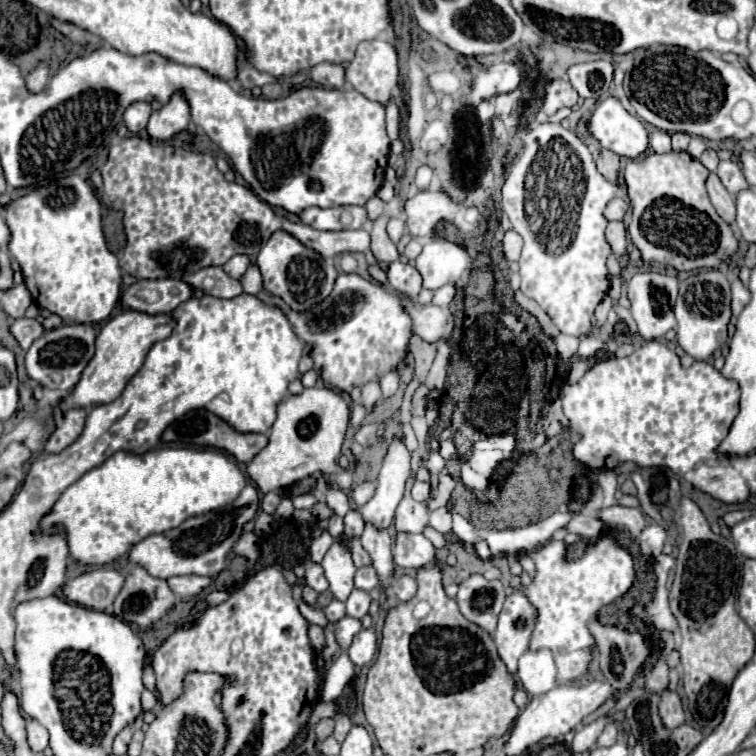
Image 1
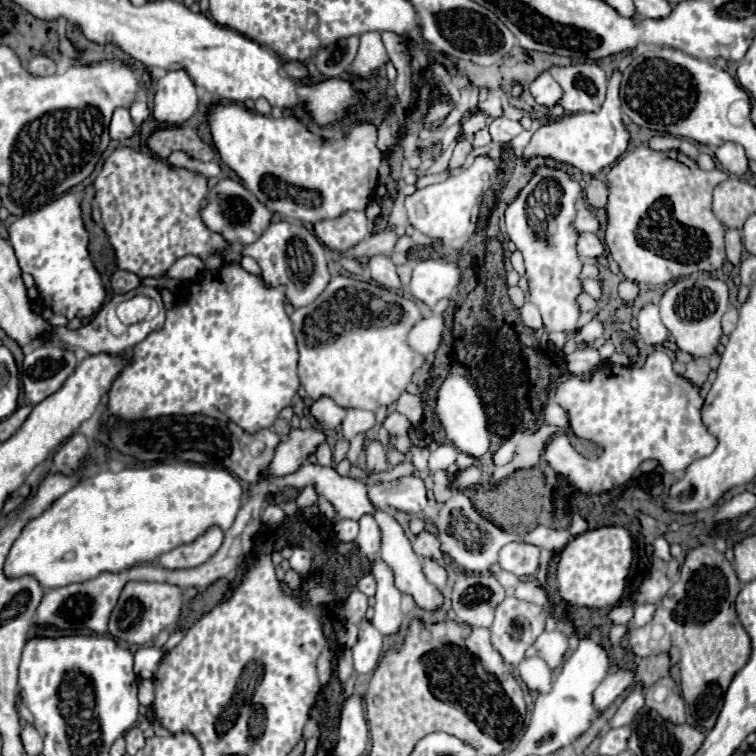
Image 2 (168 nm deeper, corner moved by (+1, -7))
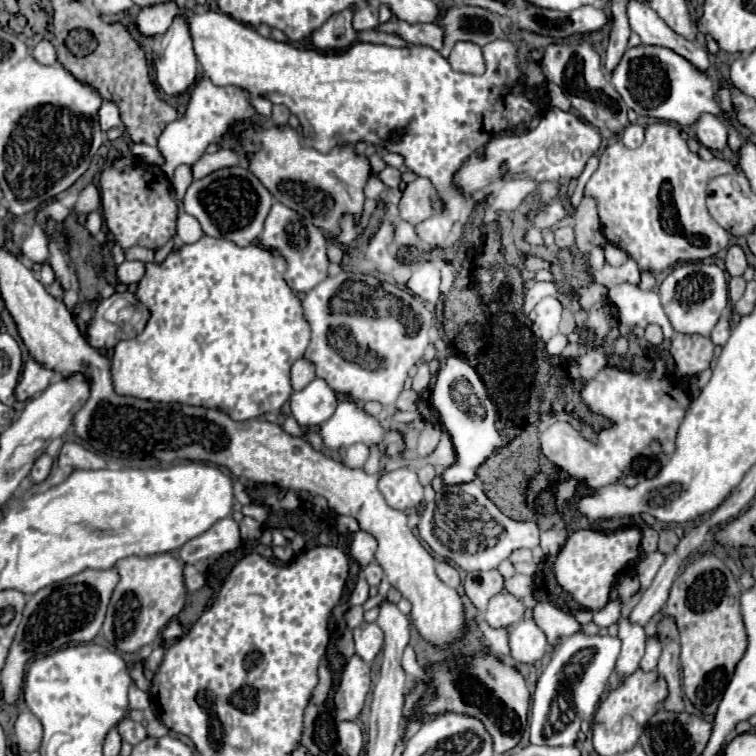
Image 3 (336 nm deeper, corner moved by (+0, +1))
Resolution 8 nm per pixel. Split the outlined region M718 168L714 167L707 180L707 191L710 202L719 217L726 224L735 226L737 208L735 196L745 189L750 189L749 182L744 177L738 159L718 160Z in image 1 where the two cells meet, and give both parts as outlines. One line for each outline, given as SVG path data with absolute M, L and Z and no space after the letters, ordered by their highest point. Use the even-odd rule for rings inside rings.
M738 159L718 160L717 164L718 168L714 167L713 170L722 182L723 188L726 188L727 193L737 196L737 193L751 188L744 177L744 172L741 165L739 165Z
M712 170L708 177L707 191L709 193L710 202L716 209L719 217L721 217L726 224L734 227L737 216L735 196L727 193L726 188L723 188L722 182L714 170Z

